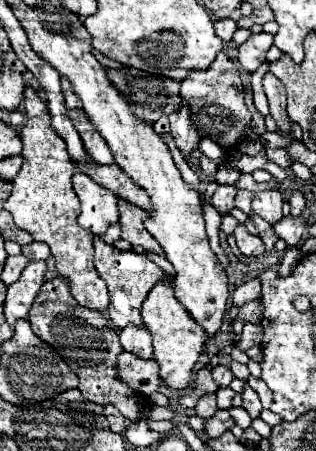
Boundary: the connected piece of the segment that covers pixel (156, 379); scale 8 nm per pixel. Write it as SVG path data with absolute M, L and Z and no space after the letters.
M122 352L116 360L116 370L132 390L138 394L152 394L160 390L160 376L158 376L158 364L154 360L142 360L136 358L130 352Z

